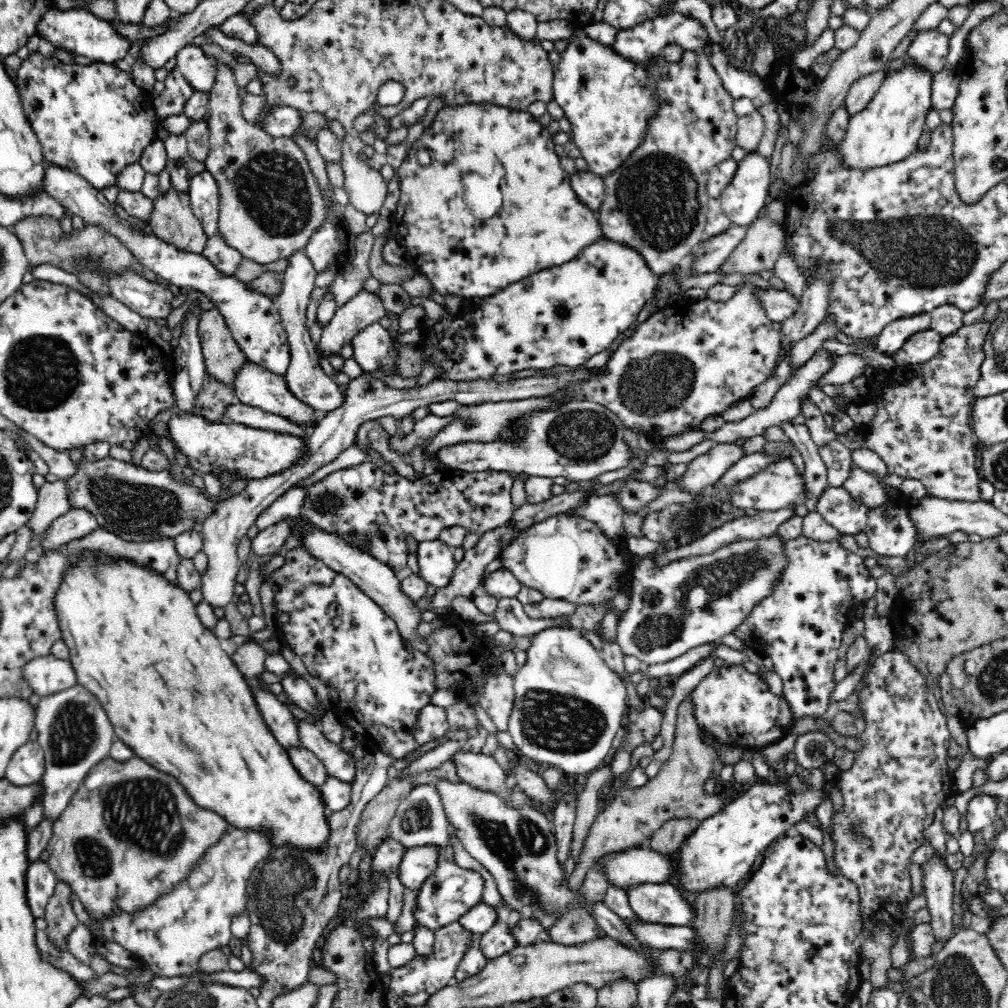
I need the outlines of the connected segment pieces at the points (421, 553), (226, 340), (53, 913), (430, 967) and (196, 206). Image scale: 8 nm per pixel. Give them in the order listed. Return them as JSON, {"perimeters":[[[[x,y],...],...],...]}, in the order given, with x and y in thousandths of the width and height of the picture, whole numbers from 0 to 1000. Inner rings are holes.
{"perimeters":[[[[438,536],[415,538],[413,550],[416,560],[416,570],[433,583],[444,582],[453,558],[450,546]]],[[[211,306],[197,312],[196,331],[205,370],[231,385],[233,371],[244,359],[243,349],[234,341],[220,311]]],[[[57,874],[54,887],[50,890],[46,899],[44,912],[48,917],[46,922],[49,933],[62,943],[65,942],[66,933],[69,926],[79,916],[71,902],[71,880],[67,876]]],[[[455,914],[433,923],[432,931],[430,946],[427,949],[413,948],[405,957],[387,962],[387,980],[395,987],[400,998],[421,997],[435,982],[449,975],[454,958],[467,937],[467,926]]],[[[198,171],[188,177],[188,197],[190,208],[204,229],[210,234],[216,229],[217,220],[217,185],[206,171]]]]}

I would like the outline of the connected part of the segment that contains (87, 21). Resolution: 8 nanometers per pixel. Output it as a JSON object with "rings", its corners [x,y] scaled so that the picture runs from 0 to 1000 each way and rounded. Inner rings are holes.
{"rings":[[[50,8],[47,14],[38,22],[37,35],[47,39],[56,50],[62,49],[75,56],[86,56],[91,63],[103,62],[113,63],[116,60],[123,59],[132,46],[129,40],[120,36],[109,21],[96,18],[84,9],[69,9],[65,11]]]}

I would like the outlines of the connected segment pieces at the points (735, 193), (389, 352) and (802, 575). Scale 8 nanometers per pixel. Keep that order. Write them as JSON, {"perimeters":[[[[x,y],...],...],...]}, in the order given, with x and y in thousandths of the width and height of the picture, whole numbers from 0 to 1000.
{"perimeters":[[[[748,150],[732,161],[726,181],[712,196],[726,221],[742,225],[758,210],[764,198],[763,160]]],[[[376,319],[359,324],[355,331],[349,334],[347,346],[350,354],[363,370],[373,366],[382,367],[382,371],[393,371],[395,349],[391,346],[388,328]]],[[[794,531],[788,536],[779,535],[777,551],[781,559],[775,565],[774,575],[766,591],[756,593],[747,601],[747,605],[730,622],[729,630],[743,643],[753,643],[757,649],[764,651],[767,665],[777,677],[777,690],[786,703],[787,719],[797,710],[817,711],[823,708],[823,688],[827,687],[827,659],[831,653],[831,643],[835,639],[835,629],[841,619],[849,613],[849,603],[858,599],[870,587],[870,575],[861,567],[857,554],[835,543],[831,537],[812,538]]]]}

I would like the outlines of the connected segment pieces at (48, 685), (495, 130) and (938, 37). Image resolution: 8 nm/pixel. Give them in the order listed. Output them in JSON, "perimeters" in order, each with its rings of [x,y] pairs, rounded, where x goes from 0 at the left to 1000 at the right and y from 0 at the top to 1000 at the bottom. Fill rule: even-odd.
{"perimeters":[[[[50,648],[30,655],[22,663],[32,687],[40,691],[63,686],[77,679],[75,666],[68,655],[62,655]]],[[[483,102],[464,103],[456,106],[439,105],[430,122],[408,144],[403,157],[394,169],[398,181],[398,191],[388,229],[393,240],[403,246],[402,260],[423,274],[430,286],[438,293],[456,293],[462,297],[467,297],[470,294],[478,296],[488,294],[505,282],[514,280],[523,274],[532,272],[532,270],[550,264],[555,265],[557,262],[565,260],[567,256],[571,256],[572,252],[578,250],[580,245],[585,245],[587,242],[597,238],[599,234],[593,213],[589,214],[589,210],[583,208],[583,204],[579,204],[573,198],[573,194],[569,192],[569,188],[566,186],[566,175],[558,168],[556,156],[552,152],[550,145],[549,134],[546,133],[543,126],[538,126],[533,118],[524,111]],[[415,149],[421,149],[421,151],[426,152],[428,155],[427,163],[417,163],[412,154]],[[492,167],[496,167],[496,171],[500,171],[500,179],[497,178],[496,180],[498,181],[496,183],[496,206],[492,206],[492,210],[488,210],[488,214],[472,214],[472,210],[468,210],[468,202],[464,202],[464,190],[468,190],[468,187],[464,187],[464,175],[480,175],[480,179],[484,179],[484,175],[488,175],[488,171],[492,171]]],[[[930,29],[913,32],[901,48],[901,63],[925,73],[939,68],[938,56],[941,53],[942,41],[942,36],[933,34]]]]}

